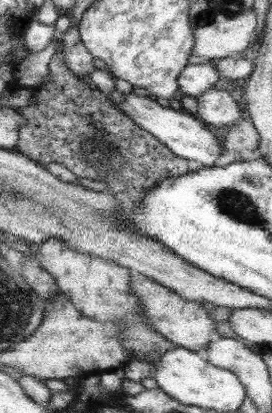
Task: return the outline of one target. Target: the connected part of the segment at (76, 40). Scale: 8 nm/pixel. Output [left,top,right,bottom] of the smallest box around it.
[59,23,95,79]

